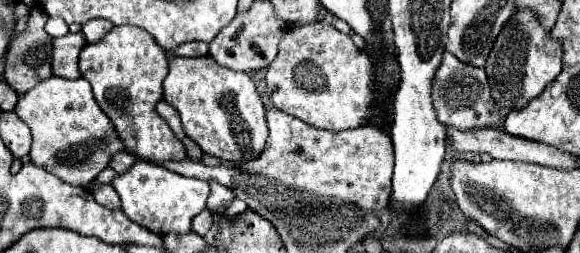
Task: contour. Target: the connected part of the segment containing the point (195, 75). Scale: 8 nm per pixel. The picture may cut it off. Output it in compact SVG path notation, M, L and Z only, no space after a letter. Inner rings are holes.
M169 57L169 75L163 83L165 91L165 101L173 105L179 115L183 129L189 139L193 139L207 155L219 157L221 161L233 161L233 163L243 163L257 159L261 151L265 149L265 139L267 139L267 121L265 121L265 109L263 101L249 79L247 73L237 73L233 69L225 69L213 61L213 57Z

